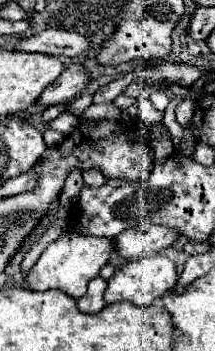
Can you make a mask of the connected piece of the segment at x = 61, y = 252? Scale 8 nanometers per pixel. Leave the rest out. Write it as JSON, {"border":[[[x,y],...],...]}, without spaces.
{"border":[[[71,231],[63,233],[57,241],[49,243],[43,255],[37,259],[37,263],[31,267],[27,277],[23,279],[25,287],[33,291],[47,291],[47,289],[59,289],[67,293],[73,299],[79,299],[85,295],[87,283],[95,279],[101,271],[101,267],[109,261],[113,253],[113,243],[111,239],[101,239],[101,237],[85,237],[85,235],[75,235]]]}

